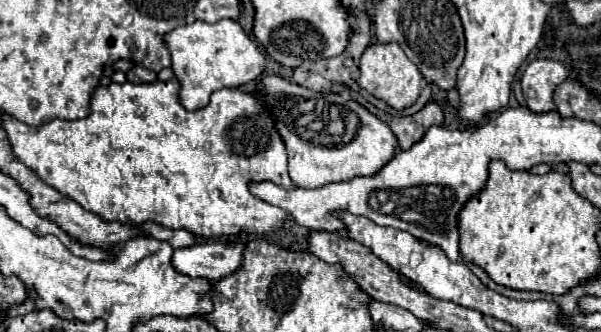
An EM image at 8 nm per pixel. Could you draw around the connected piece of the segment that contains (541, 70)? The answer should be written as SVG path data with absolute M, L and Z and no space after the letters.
M535 59L527 65L521 77L525 107L537 113L555 109L555 89L565 79L569 79L569 67L555 59Z

